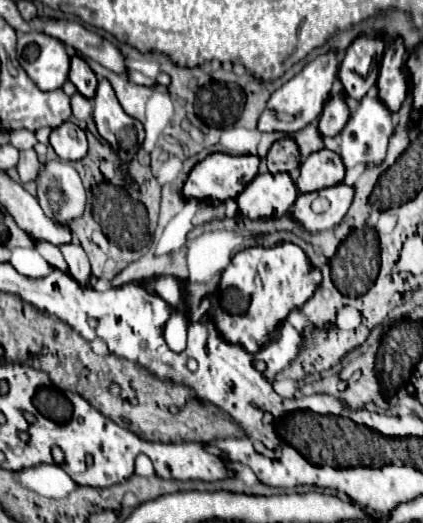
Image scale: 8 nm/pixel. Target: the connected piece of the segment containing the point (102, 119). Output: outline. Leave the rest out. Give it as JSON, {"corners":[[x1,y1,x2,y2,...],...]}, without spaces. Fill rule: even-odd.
{"corners":[[105,78,99,80,93,102,95,102,93,118,95,118,99,134,113,148,115,148,115,138,117,138,121,160,131,160,131,154,127,150,131,146,137,146,137,134,143,134,143,124,139,120,127,118,127,114,123,114,123,108,119,106,115,92,111,90,111,84]]}

